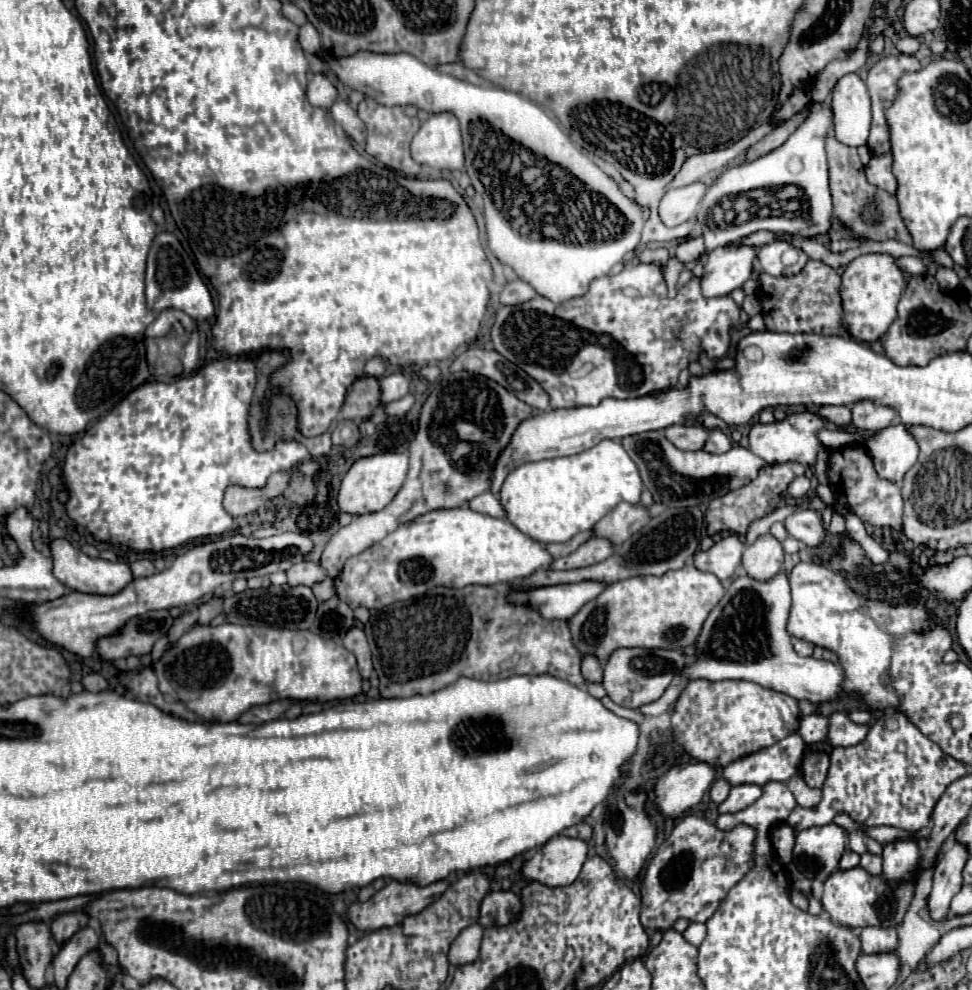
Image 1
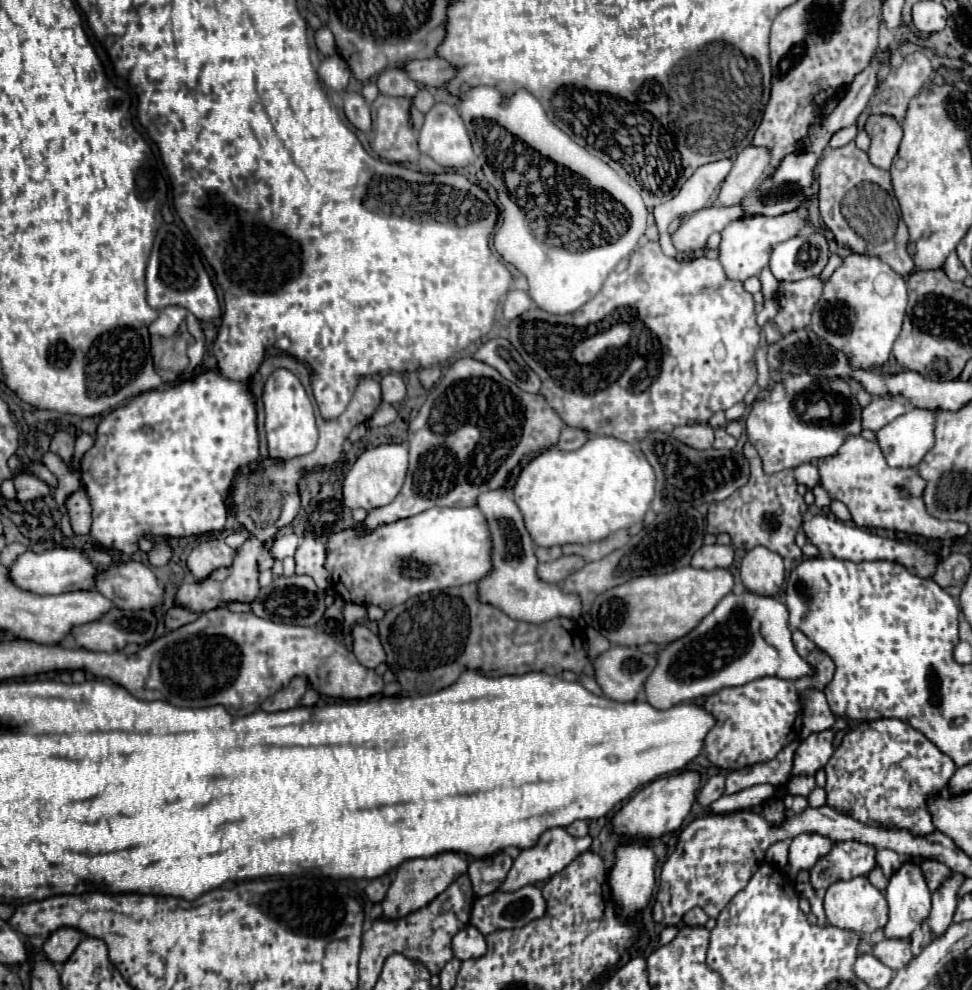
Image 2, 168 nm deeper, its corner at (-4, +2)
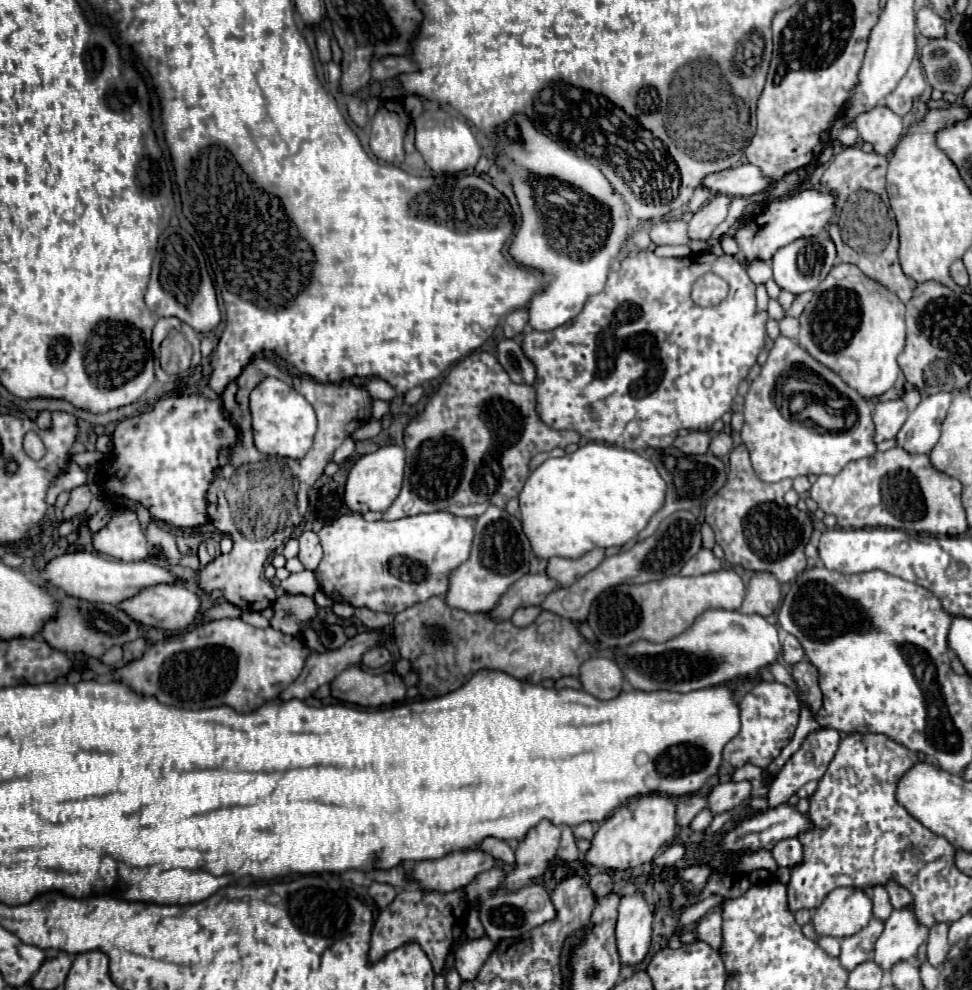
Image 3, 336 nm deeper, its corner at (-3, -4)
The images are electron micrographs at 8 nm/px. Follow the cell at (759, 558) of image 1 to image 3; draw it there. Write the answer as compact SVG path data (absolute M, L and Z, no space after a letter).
M758 571L748 581L748 591L742 601L740 611L742 613L760 613L764 617L772 615L776 607L780 605L782 589L774 575L768 575L768 571Z

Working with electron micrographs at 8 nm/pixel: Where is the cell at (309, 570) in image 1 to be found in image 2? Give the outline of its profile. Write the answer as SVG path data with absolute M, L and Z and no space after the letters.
M307 537L295 551L297 575L309 575L317 583L319 589L329 587L329 571L323 567L325 563L325 545L317 537Z

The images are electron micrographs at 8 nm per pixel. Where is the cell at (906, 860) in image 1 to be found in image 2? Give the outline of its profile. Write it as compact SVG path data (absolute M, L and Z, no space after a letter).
M911 861L903 863L903 867L891 877L885 897L887 897L887 905L889 905L889 919L883 927L885 937L887 939L911 939L913 931L919 929L927 921L929 911L931 911L931 893L915 863L911 863Z

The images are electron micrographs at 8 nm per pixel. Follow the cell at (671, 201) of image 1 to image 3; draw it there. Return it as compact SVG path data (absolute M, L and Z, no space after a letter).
M744 163L744 165L732 167L728 171L718 171L718 173L706 175L702 179L700 187L708 189L710 193L722 191L726 195L758 195L758 193L764 193L770 187L770 183L758 171L758 167Z

